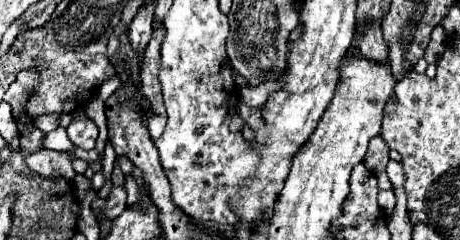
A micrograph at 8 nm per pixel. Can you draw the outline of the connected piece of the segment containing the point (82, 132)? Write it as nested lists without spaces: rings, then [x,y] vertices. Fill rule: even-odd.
[[[78,112],[78,114],[74,114],[72,124],[66,128],[66,134],[68,134],[70,142],[76,144],[78,148],[90,150],[90,148],[94,148],[94,142],[96,142],[96,136],[98,136],[98,128],[84,112]]]

